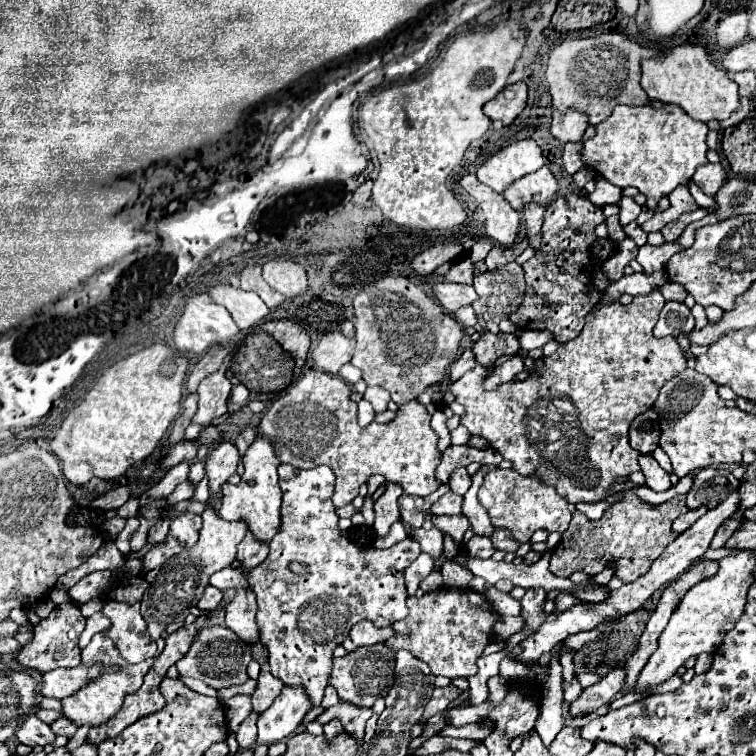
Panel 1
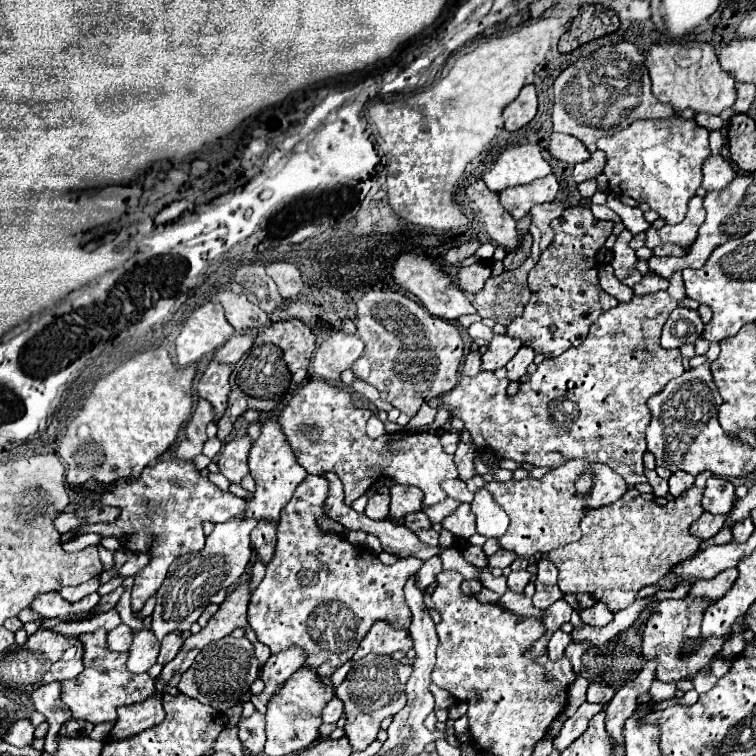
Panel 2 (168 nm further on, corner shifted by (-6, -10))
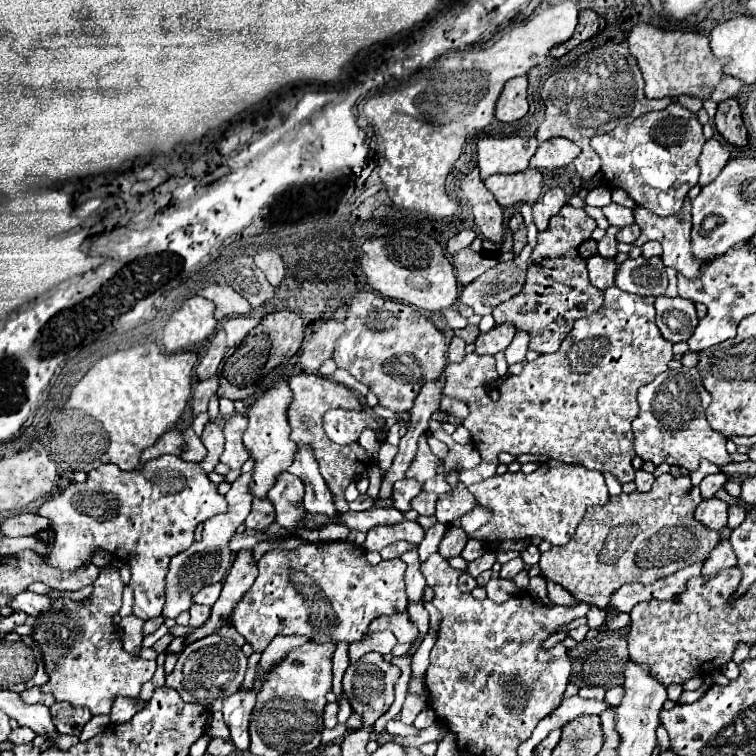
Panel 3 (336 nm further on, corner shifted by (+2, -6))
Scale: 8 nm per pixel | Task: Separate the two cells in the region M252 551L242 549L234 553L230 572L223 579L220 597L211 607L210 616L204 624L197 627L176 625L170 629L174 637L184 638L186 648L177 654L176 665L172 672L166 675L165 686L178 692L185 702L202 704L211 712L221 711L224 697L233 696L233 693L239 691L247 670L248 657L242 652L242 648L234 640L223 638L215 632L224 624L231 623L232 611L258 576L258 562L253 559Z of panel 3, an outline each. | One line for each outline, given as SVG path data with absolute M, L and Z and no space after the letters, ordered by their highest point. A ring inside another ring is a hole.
M242 549L234 553L230 572L223 579L220 597L211 607L210 616L204 624L197 627L176 625L170 629L174 637L184 638L184 646L189 646L198 639L215 634L224 624L231 623L232 611L252 587L259 573L258 562L253 559L252 551L252 549Z
M210 634L186 646L177 654L176 665L172 672L166 675L166 684L178 692L185 702L202 704L211 712L221 711L224 697L233 696L238 692L244 681L248 657L242 648L230 638L218 634Z

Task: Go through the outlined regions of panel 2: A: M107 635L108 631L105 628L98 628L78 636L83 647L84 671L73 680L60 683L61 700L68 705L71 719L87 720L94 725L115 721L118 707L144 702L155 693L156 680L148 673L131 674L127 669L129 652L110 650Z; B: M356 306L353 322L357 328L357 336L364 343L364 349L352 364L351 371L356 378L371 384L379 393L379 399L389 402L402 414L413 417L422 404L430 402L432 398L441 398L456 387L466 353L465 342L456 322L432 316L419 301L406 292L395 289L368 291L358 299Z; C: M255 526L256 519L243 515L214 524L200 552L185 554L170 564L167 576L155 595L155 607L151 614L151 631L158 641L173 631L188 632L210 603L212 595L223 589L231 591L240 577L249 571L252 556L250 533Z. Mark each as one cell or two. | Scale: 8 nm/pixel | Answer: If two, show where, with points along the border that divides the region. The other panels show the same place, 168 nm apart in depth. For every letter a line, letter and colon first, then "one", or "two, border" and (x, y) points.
A: one
B: one
C: one

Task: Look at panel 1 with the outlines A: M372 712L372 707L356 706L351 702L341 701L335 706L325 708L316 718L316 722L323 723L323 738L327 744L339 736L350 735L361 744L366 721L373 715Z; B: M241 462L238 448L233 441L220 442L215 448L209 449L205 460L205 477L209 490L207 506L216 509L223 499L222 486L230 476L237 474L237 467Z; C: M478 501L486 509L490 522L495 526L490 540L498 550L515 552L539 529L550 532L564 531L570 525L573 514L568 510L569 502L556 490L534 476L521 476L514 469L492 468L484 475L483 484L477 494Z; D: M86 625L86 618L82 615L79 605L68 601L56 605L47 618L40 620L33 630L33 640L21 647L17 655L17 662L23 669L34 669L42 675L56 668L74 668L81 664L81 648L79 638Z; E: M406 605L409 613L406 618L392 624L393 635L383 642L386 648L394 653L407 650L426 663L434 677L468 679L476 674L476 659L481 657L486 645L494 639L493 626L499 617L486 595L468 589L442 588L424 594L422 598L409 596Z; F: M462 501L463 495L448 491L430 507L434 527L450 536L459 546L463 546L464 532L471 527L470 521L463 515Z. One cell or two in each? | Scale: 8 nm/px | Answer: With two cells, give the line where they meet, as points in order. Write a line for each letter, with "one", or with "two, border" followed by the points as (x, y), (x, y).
A: two, border (323, 723), (329, 719), (336, 718), (350, 734)
B: one
C: two, border (495, 527), (506, 527), (520, 544)
D: one
E: one
F: two, border (433, 515), (448, 515), (462, 515)

